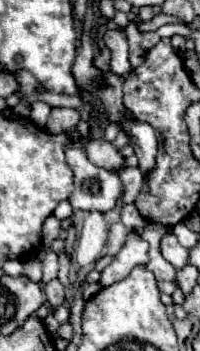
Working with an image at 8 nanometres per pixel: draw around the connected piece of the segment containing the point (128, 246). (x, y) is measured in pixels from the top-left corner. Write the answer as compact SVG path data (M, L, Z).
M130 231L114 261L102 271L100 285L108 287L116 281L126 279L126 275L130 275L130 271L138 265L148 265L148 243L140 237L138 231Z

